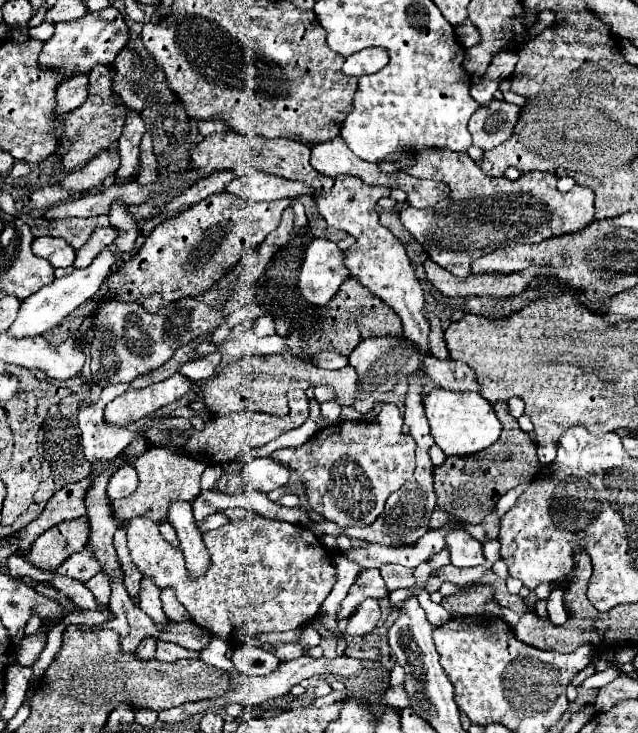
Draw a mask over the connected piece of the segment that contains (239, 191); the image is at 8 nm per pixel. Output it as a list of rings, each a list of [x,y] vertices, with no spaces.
[[[256,171],[246,177],[236,177],[226,187],[228,193],[238,195],[246,201],[276,201],[276,199],[294,199],[300,195],[314,197],[314,189],[302,185],[300,181],[288,181],[274,175],[268,175],[264,171]]]

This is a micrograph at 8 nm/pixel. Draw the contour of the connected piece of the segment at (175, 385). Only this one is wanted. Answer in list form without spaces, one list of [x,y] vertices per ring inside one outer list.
[[[176,373],[176,375],[168,377],[166,381],[154,383],[140,391],[128,389],[126,393],[122,393],[120,397],[116,397],[112,403],[106,405],[104,419],[110,427],[132,425],[132,423],[156,413],[164,405],[178,401],[190,389],[192,389],[192,381],[188,377],[184,377],[182,373]]]

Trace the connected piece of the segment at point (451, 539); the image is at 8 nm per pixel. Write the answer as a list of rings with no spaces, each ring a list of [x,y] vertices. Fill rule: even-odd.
[[[450,529],[446,535],[446,549],[454,567],[476,567],[484,563],[482,543],[468,535],[464,529]]]

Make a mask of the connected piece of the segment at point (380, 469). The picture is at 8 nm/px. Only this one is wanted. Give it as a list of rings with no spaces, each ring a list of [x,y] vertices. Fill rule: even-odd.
[[[384,403],[382,419],[378,421],[345,421],[330,425],[318,431],[312,439],[308,439],[300,447],[288,447],[284,451],[270,453],[270,459],[282,465],[290,465],[290,469],[298,473],[306,489],[306,499],[310,509],[322,515],[326,521],[332,521],[338,527],[366,527],[378,519],[386,499],[394,491],[398,491],[414,473],[416,443],[410,435],[402,433],[402,425],[404,421],[398,407],[394,403]]]

